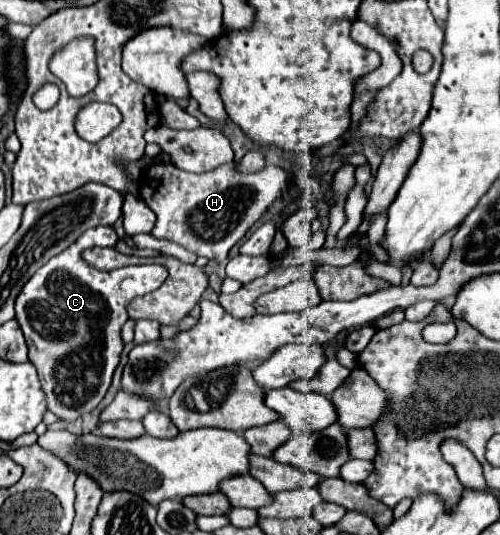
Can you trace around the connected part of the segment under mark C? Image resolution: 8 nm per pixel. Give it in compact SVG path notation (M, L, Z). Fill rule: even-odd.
M92 227L84 231L76 243L72 243L68 249L64 249L60 255L52 257L44 267L40 267L30 281L22 287L18 299L16 299L16 321L26 337L28 343L28 359L38 371L38 379L42 383L42 391L46 395L46 407L52 411L60 421L74 421L82 417L84 413L90 413L106 395L112 375L120 363L120 353L124 349L124 343L120 339L120 329L128 321L126 305L134 297L146 295L154 289L158 289L166 277L168 271L162 265L134 265L134 267L122 267L118 271L98 271L82 261L80 253L90 247L104 247L114 245L118 241L118 235L112 227Z

